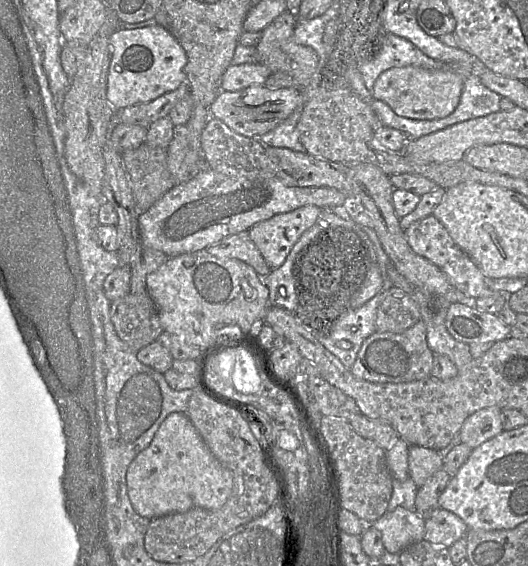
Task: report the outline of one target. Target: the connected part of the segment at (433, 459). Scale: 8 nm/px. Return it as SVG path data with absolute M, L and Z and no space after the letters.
M410 446L408 453L409 476L419 488L436 471L443 468L439 451L422 446Z

